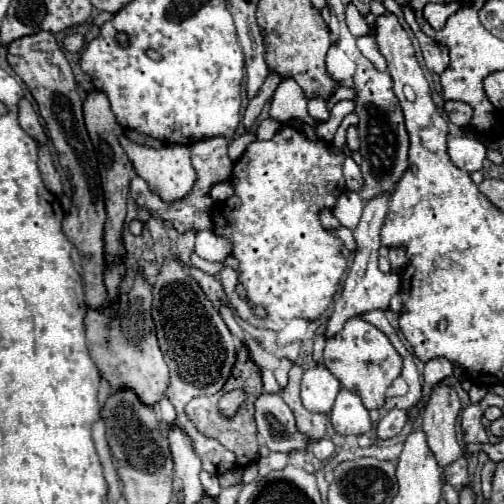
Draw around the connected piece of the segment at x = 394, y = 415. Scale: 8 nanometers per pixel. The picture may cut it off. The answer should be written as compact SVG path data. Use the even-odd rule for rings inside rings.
M390 410L376 426L376 436L380 440L388 440L392 436L398 436L406 424L406 412L404 410Z

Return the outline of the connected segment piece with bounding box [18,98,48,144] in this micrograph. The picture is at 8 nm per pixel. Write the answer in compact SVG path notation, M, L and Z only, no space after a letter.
M22 98L20 104L18 104L18 108L20 108L20 126L22 126L32 138L36 138L40 144L44 144L44 142L48 140L48 136L46 136L42 124L40 124L38 114L34 112L32 104L30 104L26 98Z

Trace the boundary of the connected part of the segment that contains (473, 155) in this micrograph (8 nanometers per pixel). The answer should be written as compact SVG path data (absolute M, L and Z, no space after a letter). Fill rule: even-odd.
M458 136L448 140L448 154L458 168L466 172L476 172L482 170L482 162L486 158L486 146L480 140Z

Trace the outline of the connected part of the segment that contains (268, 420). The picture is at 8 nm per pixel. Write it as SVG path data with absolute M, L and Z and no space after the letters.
M262 392L254 402L254 420L258 436L274 452L306 450L308 438L304 438L294 424L294 414L280 394Z

